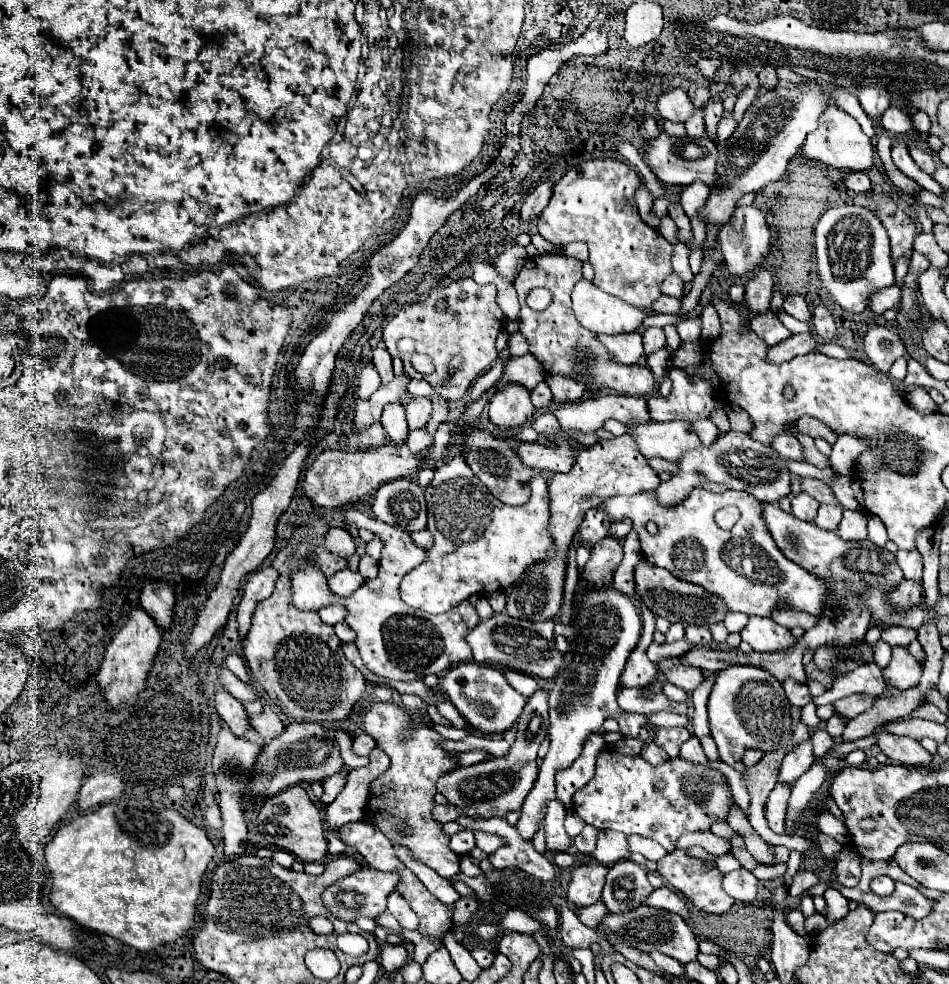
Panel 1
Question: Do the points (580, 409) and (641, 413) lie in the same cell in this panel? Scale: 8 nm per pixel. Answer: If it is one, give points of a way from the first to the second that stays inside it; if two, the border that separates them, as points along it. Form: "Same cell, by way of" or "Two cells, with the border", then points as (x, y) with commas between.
Same cell, by way of (620, 400)

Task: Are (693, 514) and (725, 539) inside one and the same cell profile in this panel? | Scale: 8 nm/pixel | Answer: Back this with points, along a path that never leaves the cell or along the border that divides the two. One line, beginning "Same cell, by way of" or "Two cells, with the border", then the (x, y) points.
Same cell, by way of (709, 529)

